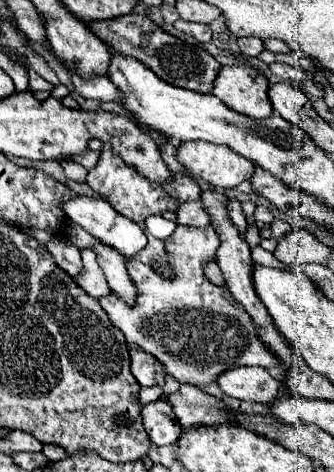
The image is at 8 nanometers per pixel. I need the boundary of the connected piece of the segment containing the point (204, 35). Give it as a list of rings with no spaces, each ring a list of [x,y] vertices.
[[[177,20],[175,24],[173,24],[177,30],[181,30],[183,34],[189,34],[189,36],[193,36],[193,38],[197,38],[199,42],[209,42],[211,38],[213,38],[213,32],[211,32],[211,28],[207,26],[207,24],[197,24],[197,22],[185,22],[185,20]]]

